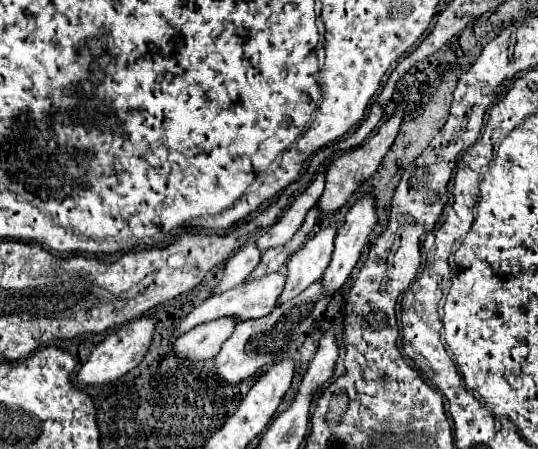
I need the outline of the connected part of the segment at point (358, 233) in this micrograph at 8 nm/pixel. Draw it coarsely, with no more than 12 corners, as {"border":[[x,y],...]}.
{"border":[[360,198],[336,234],[322,276],[332,296],[356,266],[376,226],[374,198]]}

